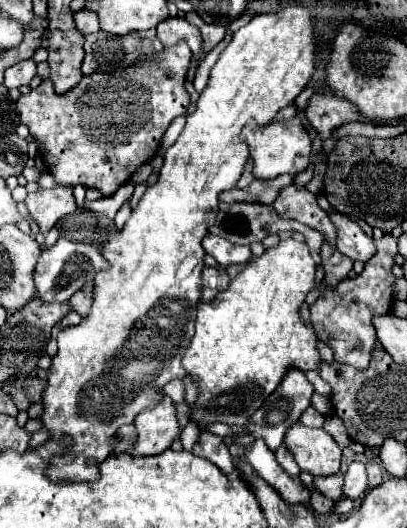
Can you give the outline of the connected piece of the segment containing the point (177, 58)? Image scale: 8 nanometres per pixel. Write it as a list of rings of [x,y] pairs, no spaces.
[[[178,43],[174,47],[164,47],[156,51],[146,61],[136,61],[128,69],[84,75],[82,81],[64,95],[58,95],[54,91],[52,81],[48,79],[42,81],[40,87],[32,89],[30,93],[22,95],[16,101],[16,111],[20,115],[20,121],[34,135],[44,165],[56,179],[56,187],[42,189],[38,193],[28,193],[24,201],[30,215],[38,223],[40,233],[46,235],[64,215],[76,211],[76,201],[72,195],[72,189],[76,185],[98,189],[106,197],[114,195],[118,187],[124,185],[140,165],[144,165],[156,155],[162,135],[168,129],[170,121],[176,115],[186,115],[186,109],[190,105],[190,95],[184,89],[190,57],[192,57],[190,47],[186,43]]]

